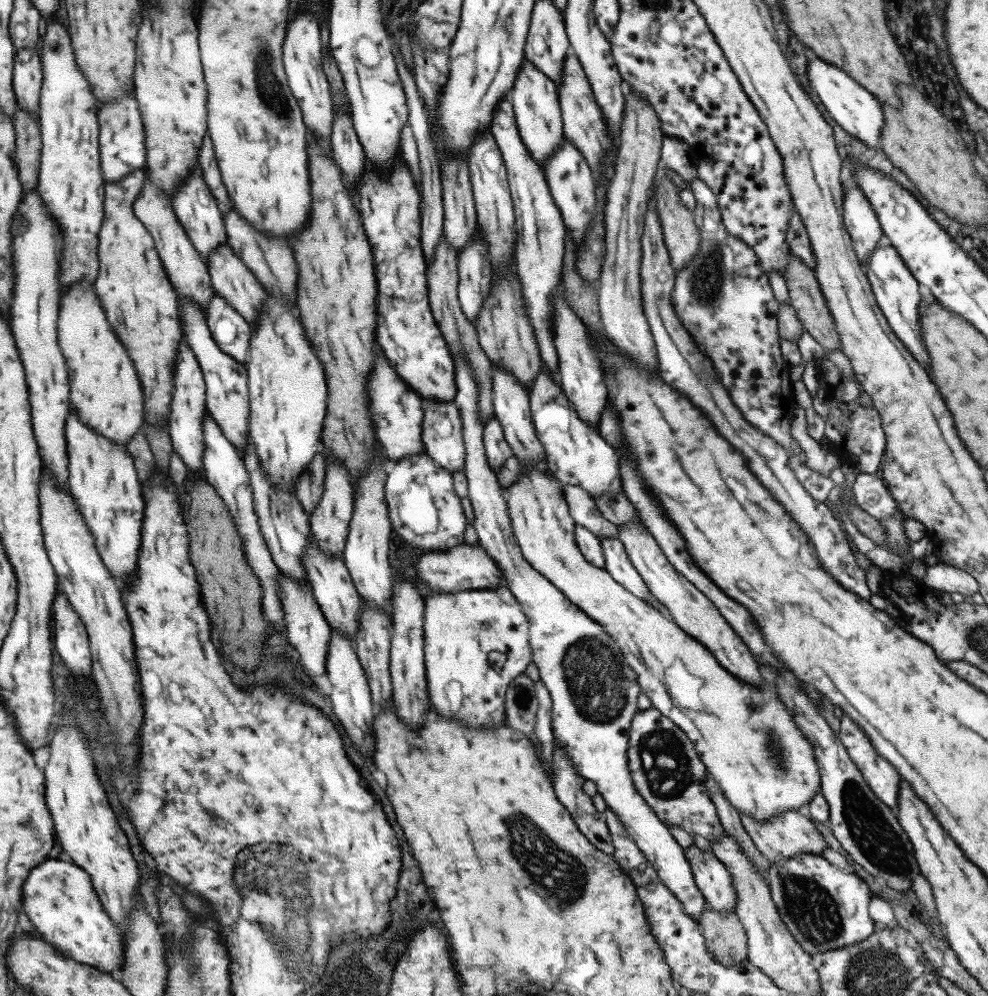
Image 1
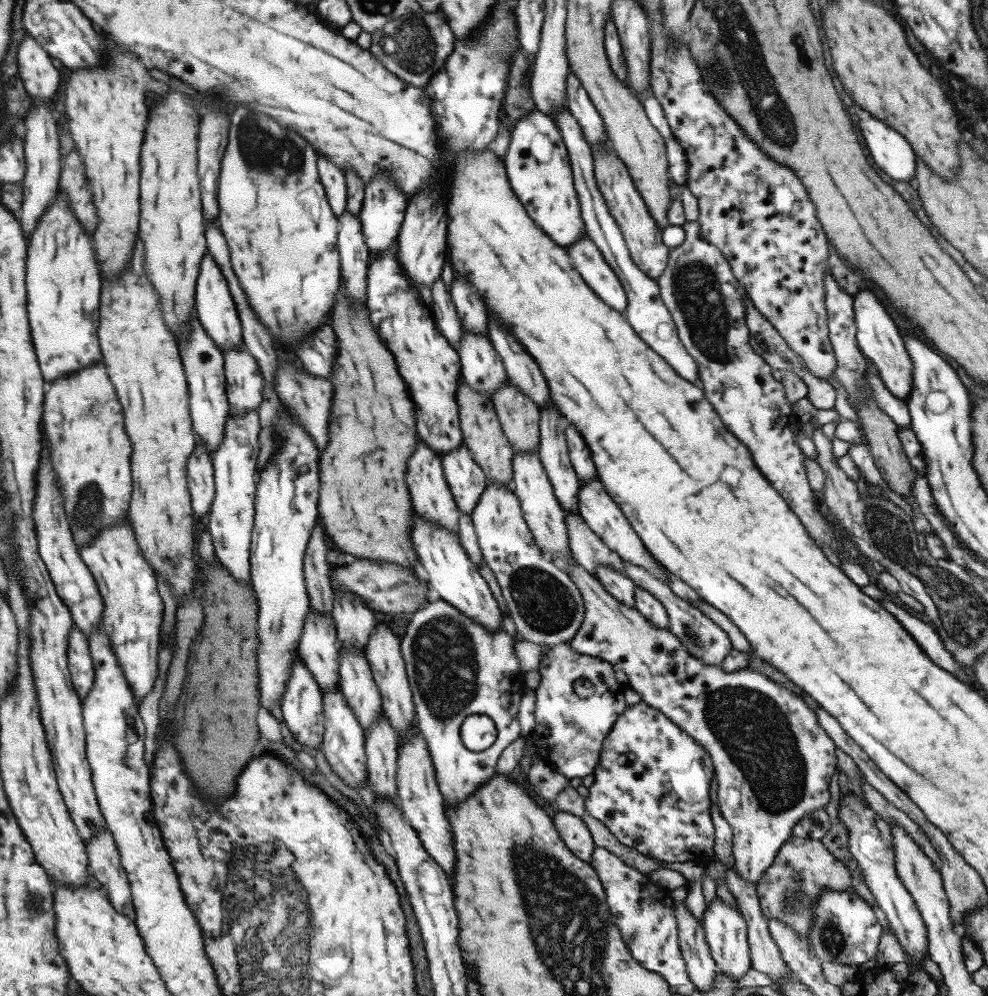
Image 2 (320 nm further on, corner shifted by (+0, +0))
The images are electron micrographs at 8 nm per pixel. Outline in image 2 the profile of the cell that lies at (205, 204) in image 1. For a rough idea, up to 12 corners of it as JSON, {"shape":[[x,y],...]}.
{"shape":[[211,253],[196,285],[196,312],[224,353],[244,346],[240,310]]}

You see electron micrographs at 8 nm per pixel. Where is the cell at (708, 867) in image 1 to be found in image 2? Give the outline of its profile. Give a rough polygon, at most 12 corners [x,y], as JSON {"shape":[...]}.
{"shape":[[716,896],[703,913],[718,971],[739,980],[750,967],[746,922]]}

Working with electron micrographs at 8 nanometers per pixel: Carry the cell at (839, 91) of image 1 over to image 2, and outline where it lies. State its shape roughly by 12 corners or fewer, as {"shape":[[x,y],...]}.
{"shape":[[859,122],[869,156],[893,180],[911,180],[915,158],[897,132]]}

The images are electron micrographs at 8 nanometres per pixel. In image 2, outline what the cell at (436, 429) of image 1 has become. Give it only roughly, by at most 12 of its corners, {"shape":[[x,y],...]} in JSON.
{"shape":[[466,446],[440,457],[459,512],[471,514],[486,489]]}

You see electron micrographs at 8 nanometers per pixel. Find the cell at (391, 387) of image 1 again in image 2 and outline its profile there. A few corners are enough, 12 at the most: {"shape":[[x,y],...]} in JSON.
{"shape":[[418,437],[408,468],[416,516],[457,533],[440,455]]}

